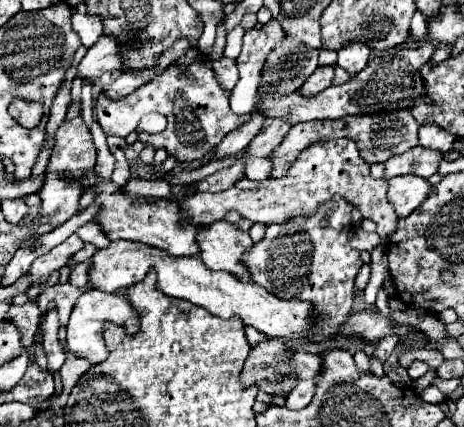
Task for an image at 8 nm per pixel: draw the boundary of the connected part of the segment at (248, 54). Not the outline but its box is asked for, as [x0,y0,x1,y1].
[230,19,286,113]

